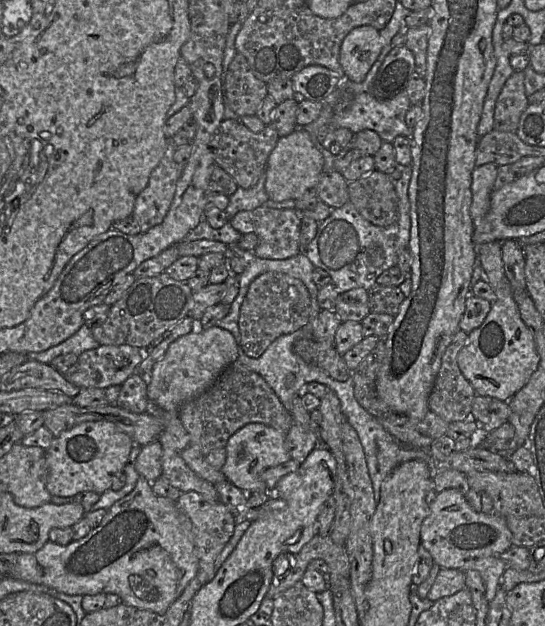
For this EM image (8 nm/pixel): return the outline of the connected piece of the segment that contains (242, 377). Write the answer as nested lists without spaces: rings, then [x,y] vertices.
[[[237,360],[224,369],[207,391],[184,403],[178,410],[178,417],[189,434],[190,446],[196,447],[205,456],[214,449],[225,447],[228,439],[246,424],[262,423],[284,432],[286,435],[293,424],[292,415],[268,383],[258,373],[250,370]]]

